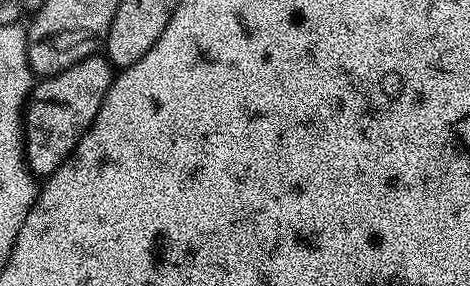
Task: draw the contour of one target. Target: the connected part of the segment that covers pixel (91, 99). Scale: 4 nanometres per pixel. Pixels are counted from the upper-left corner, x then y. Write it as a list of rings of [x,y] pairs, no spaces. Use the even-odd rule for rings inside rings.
[[[95,54],[86,56],[80,62],[68,66],[68,70],[39,79],[31,87],[24,105],[24,151],[26,166],[30,169],[31,174],[36,178],[50,176],[69,158],[74,147],[80,142],[80,138],[92,126],[92,122],[104,102],[104,94],[108,94],[115,75],[116,69],[105,55]]]

